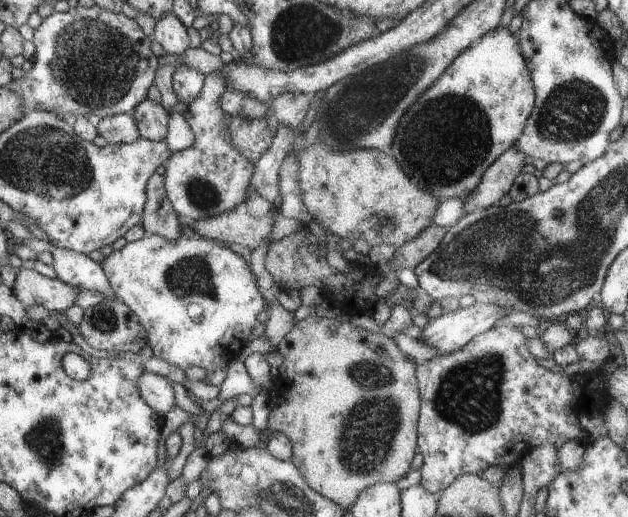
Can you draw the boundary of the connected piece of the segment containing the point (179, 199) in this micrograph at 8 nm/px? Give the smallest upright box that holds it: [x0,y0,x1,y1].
[162,71,255,220]

